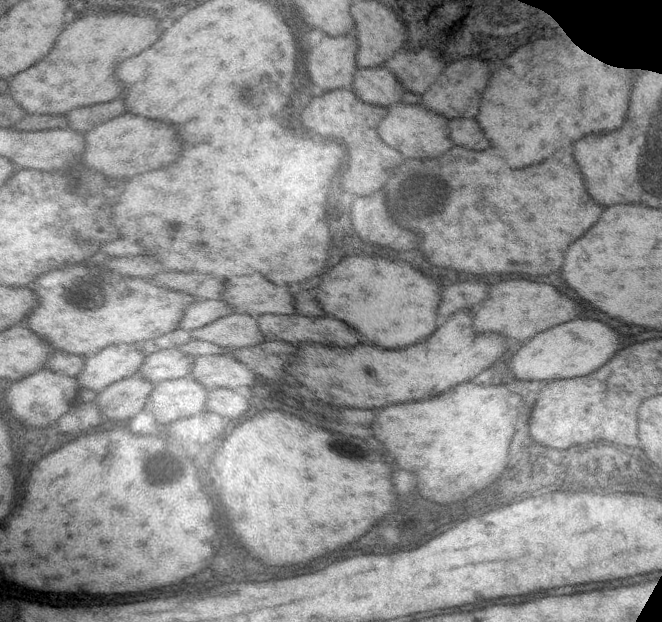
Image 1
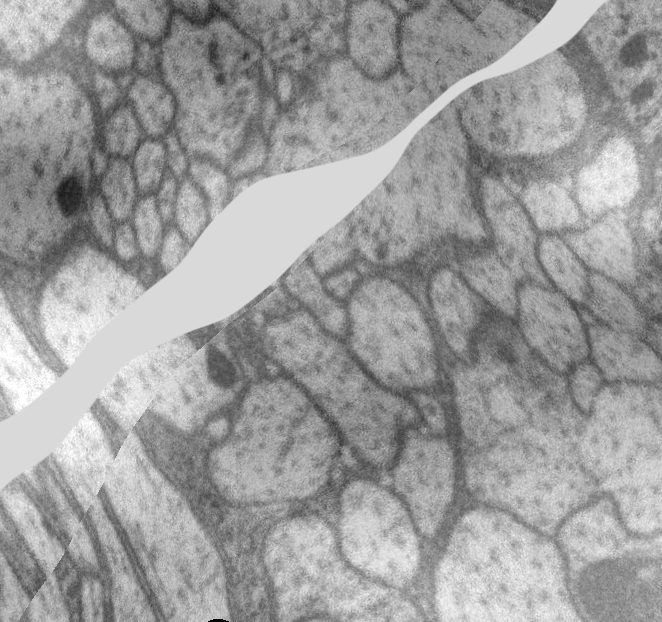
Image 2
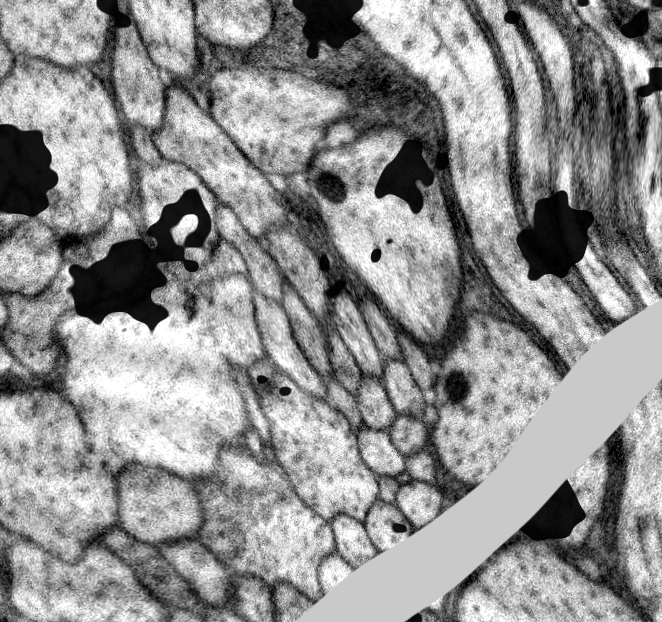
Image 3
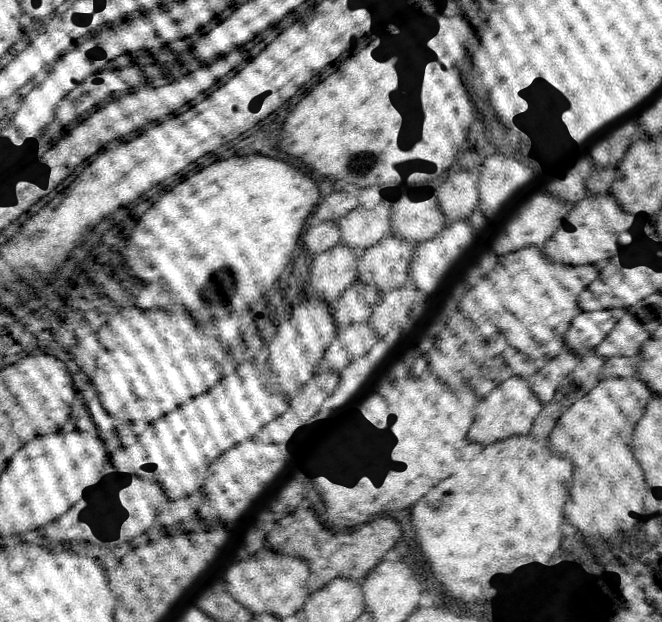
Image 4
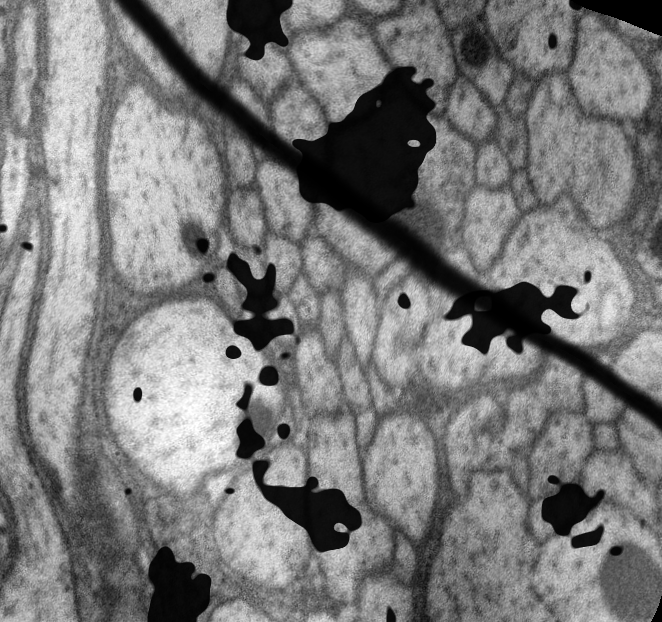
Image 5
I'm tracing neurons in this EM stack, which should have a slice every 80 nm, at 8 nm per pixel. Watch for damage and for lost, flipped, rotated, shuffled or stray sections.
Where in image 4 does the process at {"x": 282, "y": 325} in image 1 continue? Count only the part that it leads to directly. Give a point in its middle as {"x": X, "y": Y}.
{"x": 280, "y": 430}

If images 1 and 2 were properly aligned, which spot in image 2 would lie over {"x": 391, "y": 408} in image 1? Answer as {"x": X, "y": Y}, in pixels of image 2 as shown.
{"x": 289, "y": 378}

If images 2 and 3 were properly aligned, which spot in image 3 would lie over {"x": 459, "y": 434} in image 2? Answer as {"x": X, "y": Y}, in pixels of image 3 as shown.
{"x": 127, "y": 140}

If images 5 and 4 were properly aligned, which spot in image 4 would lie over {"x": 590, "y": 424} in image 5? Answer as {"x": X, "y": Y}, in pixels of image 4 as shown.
{"x": 299, "y": 615}

